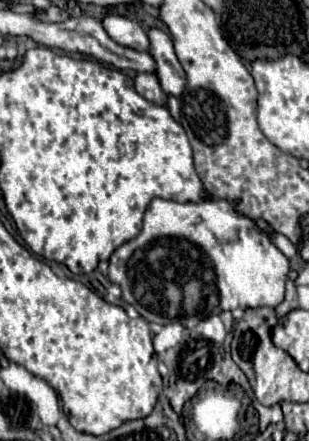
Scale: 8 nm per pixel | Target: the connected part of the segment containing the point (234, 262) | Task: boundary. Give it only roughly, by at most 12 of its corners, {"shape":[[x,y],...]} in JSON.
{"shape":[[154,199],[108,279],[146,321],[276,307],[288,257],[232,201]]}

